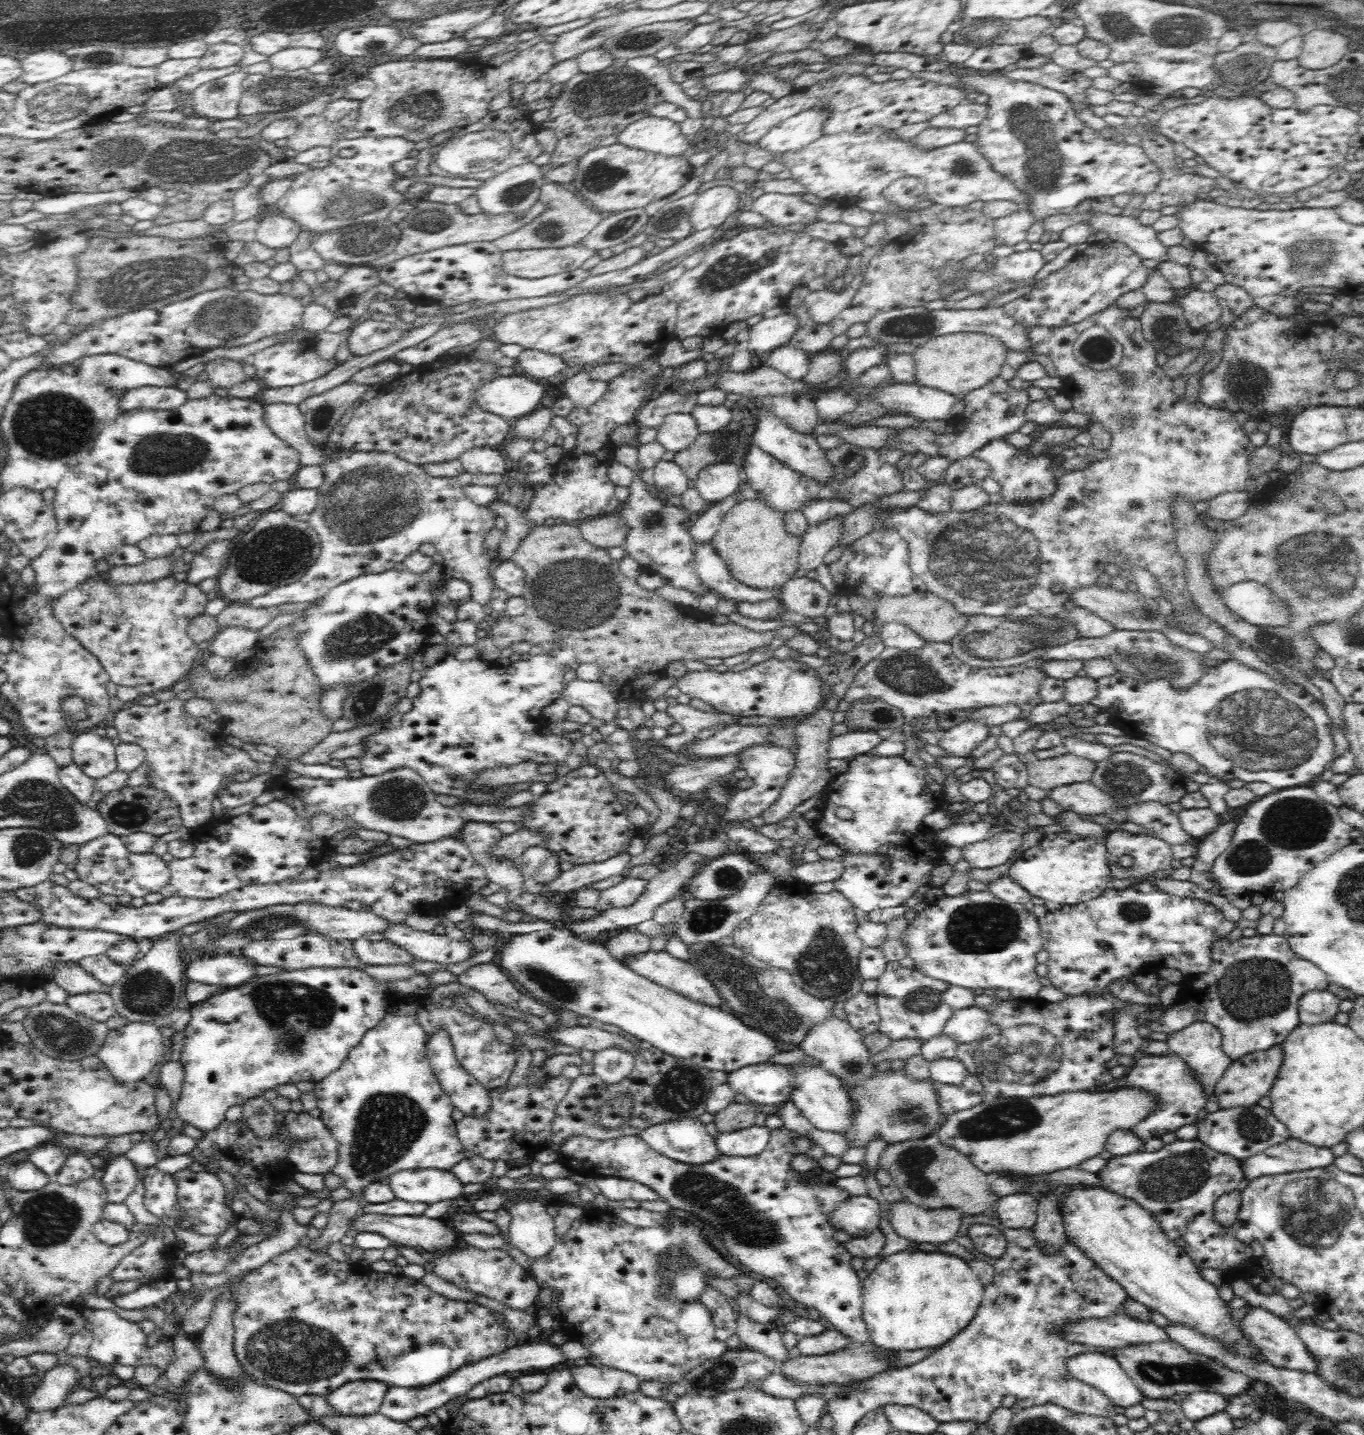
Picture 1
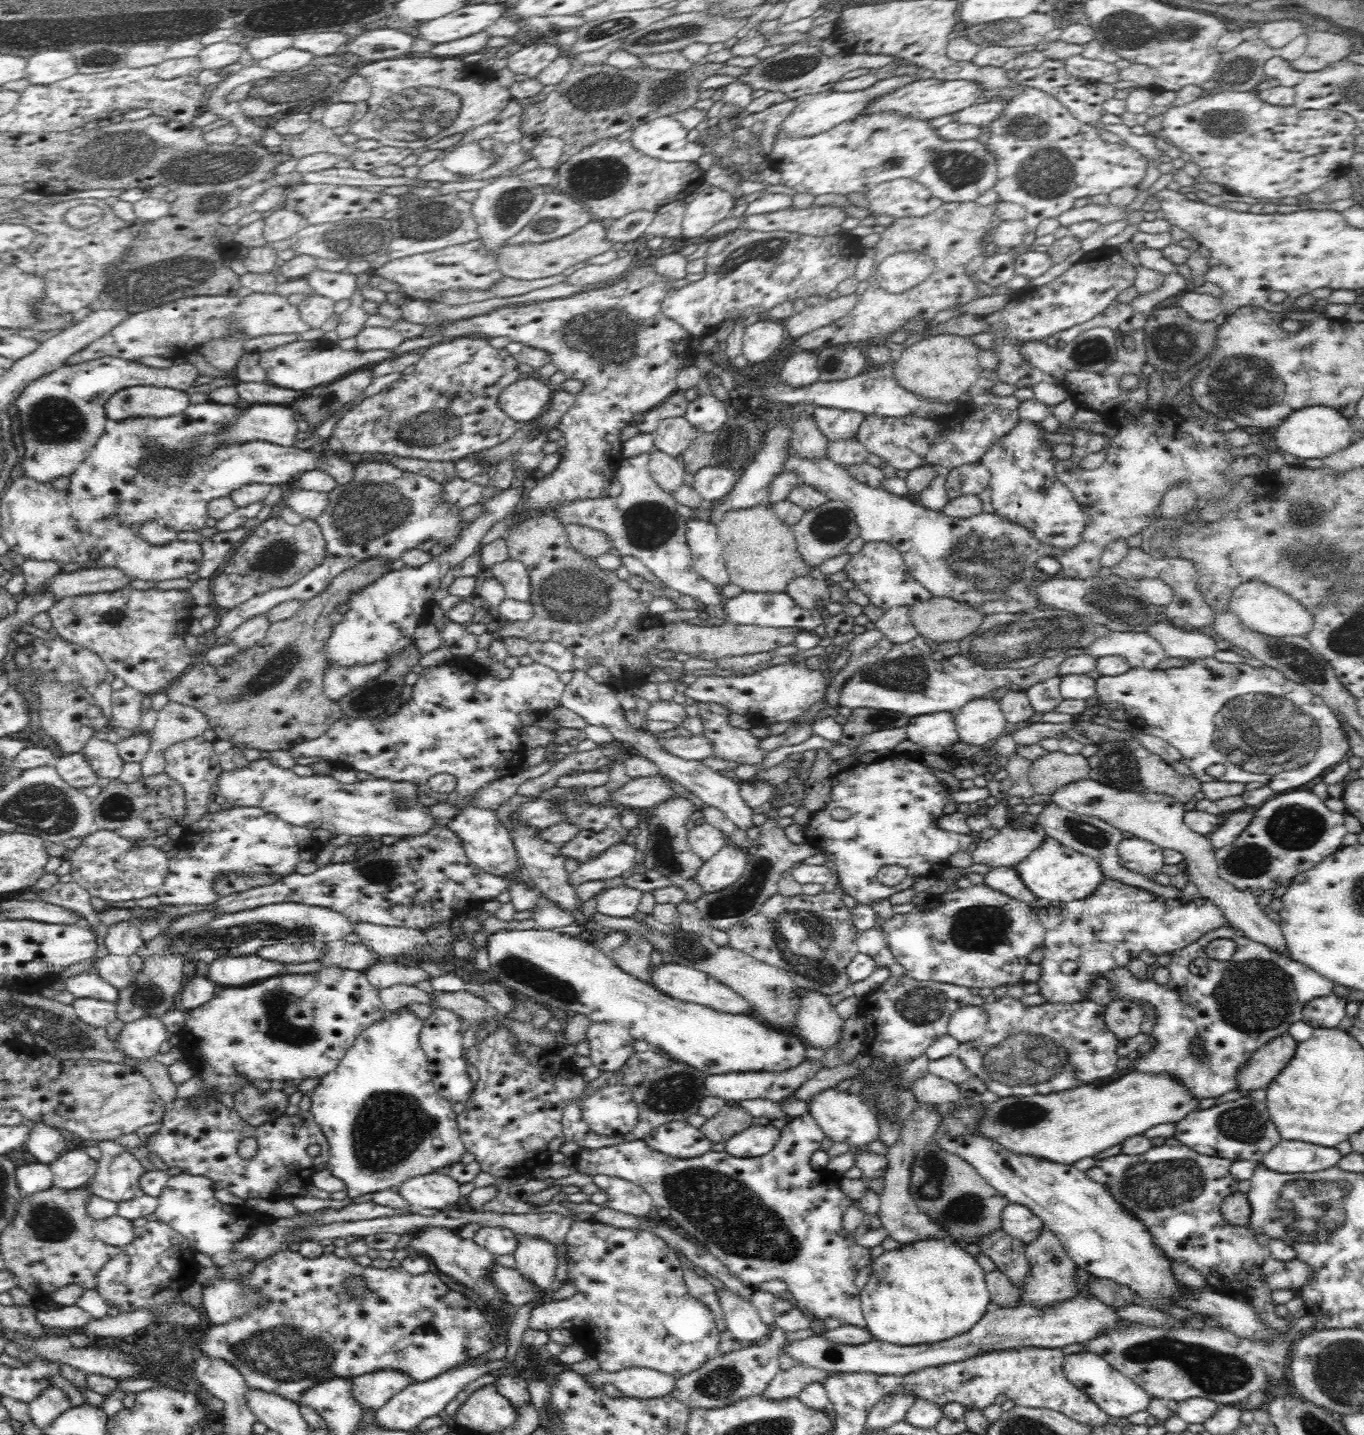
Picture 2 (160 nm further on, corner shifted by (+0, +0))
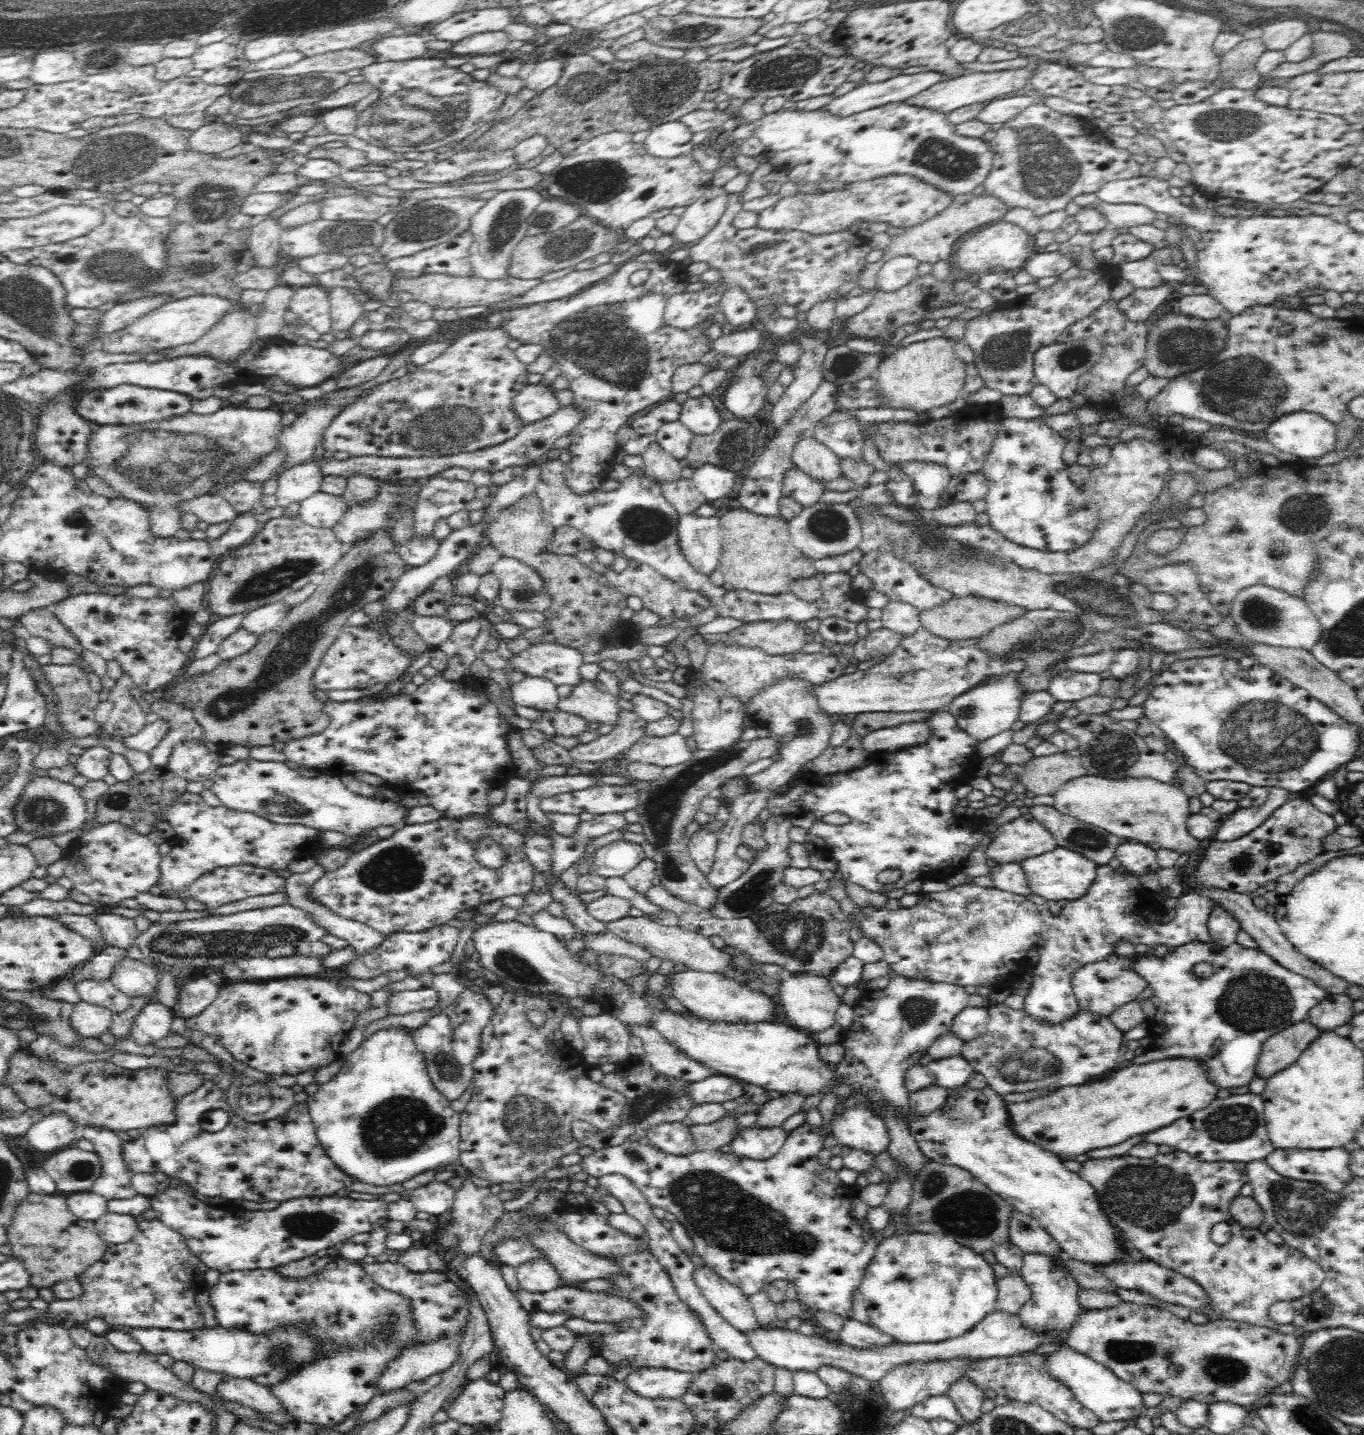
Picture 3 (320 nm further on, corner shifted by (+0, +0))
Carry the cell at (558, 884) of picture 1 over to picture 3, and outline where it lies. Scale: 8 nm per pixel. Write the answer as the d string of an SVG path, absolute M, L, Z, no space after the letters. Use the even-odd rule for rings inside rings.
M623 839L615 840L596 849L591 872L604 878L623 877L644 859L641 844Z

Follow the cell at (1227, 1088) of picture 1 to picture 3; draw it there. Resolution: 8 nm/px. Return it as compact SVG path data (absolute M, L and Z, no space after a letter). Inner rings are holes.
M1305 1019L1279 1034L1268 1037L1262 1043L1261 1054L1255 1074L1260 1078L1270 1078L1274 1074L1297 1062L1313 1040L1325 1032Z

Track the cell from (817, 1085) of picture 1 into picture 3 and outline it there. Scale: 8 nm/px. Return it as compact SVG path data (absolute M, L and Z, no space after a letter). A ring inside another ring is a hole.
M866 1107L838 1109L832 1119L832 1136L838 1145L864 1151L874 1158L887 1152L891 1140L882 1117Z

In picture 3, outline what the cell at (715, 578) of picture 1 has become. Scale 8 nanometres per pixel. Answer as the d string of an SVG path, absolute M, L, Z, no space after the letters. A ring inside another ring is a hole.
M696 514L678 518L676 530L681 554L699 574L709 575L718 568L723 552L719 518L704 518Z

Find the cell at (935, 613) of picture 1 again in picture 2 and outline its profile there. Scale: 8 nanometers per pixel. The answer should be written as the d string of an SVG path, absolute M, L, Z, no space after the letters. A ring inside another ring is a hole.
M934 597L909 607L909 617L920 635L946 643L974 634L987 615L965 602Z

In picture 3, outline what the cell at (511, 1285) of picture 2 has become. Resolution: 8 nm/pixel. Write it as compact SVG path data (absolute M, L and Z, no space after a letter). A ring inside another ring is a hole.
M559 1286L550 1292L544 1294L532 1294L520 1289L517 1299L524 1310L529 1313L544 1311L550 1314L566 1313L568 1318L580 1317L592 1322L617 1322L621 1323L627 1320L634 1320L638 1317L645 1317L645 1312L633 1302L620 1298L614 1293L592 1292L586 1289L578 1290L572 1287Z

